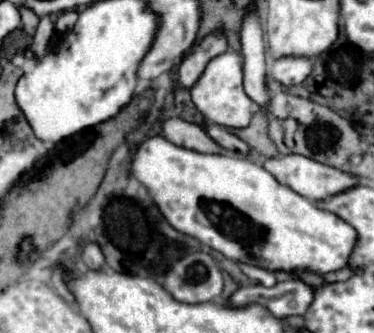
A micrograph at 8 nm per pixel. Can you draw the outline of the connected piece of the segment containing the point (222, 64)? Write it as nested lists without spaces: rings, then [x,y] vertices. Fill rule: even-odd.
[[[234,51],[216,55],[206,65],[196,85],[192,85],[190,97],[206,121],[212,121],[214,125],[222,125],[222,127],[234,127],[234,129],[246,127],[254,113],[252,99],[244,93],[244,87],[242,87],[242,57]]]

